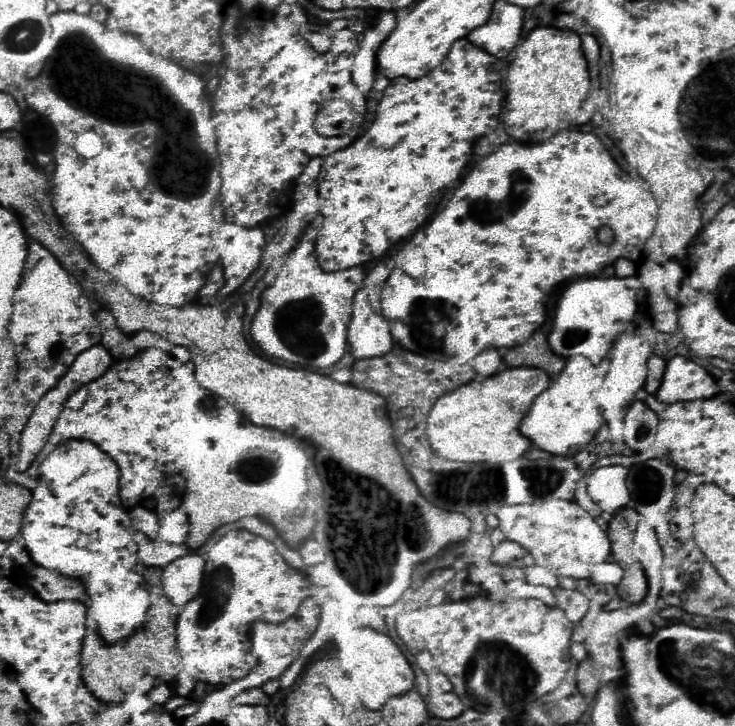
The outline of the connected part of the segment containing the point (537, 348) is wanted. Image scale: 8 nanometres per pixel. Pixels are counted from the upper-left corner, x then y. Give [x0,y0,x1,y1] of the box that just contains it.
[504,328,564,376]

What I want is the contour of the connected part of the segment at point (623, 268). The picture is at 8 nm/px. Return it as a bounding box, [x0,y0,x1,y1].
[614,258,636,276]

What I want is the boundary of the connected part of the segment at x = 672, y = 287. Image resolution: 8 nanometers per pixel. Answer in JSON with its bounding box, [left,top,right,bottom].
[664,258,682,296]

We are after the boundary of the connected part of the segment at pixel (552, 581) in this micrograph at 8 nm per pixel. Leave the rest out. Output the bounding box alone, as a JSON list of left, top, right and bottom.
[524,566,558,588]

